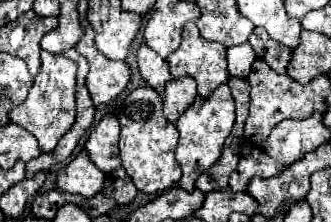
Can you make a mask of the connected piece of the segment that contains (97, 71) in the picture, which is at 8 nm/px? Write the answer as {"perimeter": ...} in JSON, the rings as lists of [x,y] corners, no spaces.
{"perimeter":[[[83,19],[83,27],[85,27],[85,35],[81,37],[81,41],[77,43],[75,49],[81,55],[85,55],[91,65],[91,71],[87,75],[87,89],[97,107],[101,103],[109,103],[111,99],[117,99],[123,93],[123,89],[129,83],[131,71],[129,71],[127,63],[111,61],[105,55],[101,55],[95,47],[93,27],[85,19]]]}

